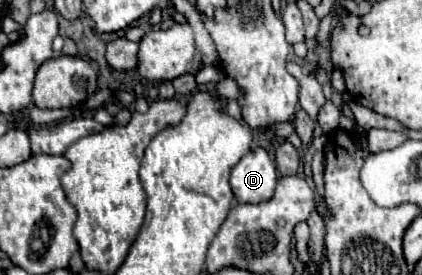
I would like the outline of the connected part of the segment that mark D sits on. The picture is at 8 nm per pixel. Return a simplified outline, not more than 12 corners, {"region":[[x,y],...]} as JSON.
{"region":[[256,147],[232,169],[238,203],[274,195],[276,167]]}

